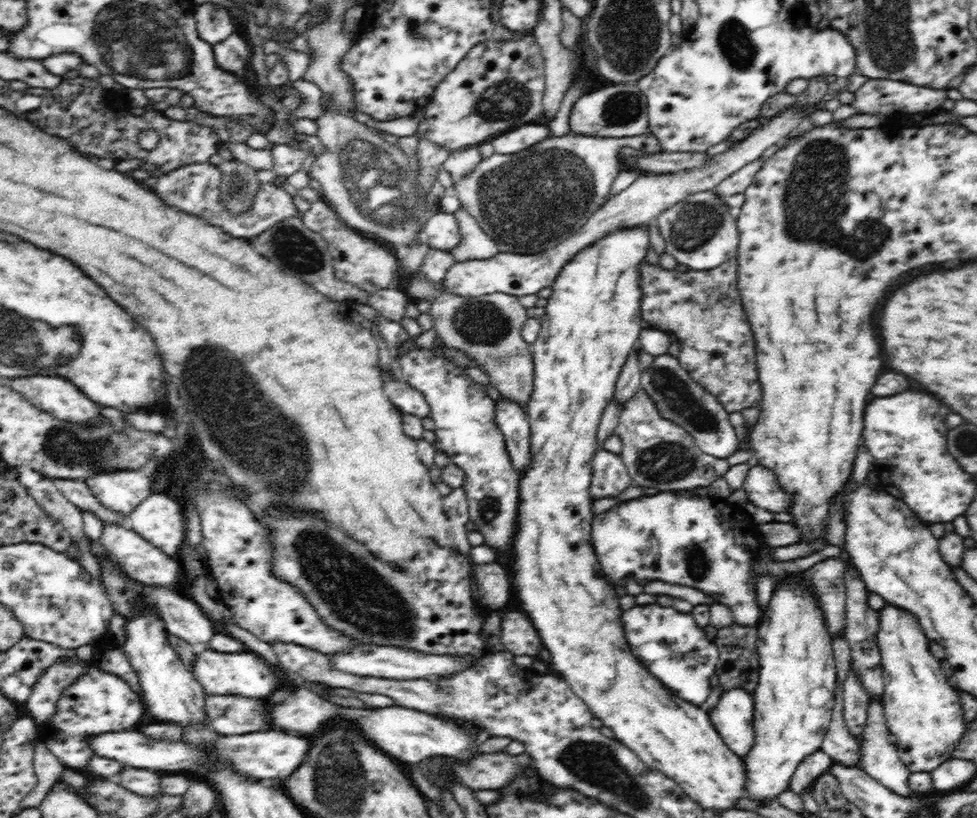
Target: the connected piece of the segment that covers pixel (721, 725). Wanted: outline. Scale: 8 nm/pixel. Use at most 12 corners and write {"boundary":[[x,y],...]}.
{"boundary":[[725,690],[708,710],[741,757],[754,744],[753,693]]}

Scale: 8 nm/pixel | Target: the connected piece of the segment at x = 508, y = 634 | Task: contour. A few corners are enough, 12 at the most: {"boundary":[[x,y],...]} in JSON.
{"boundary":[[524,612],[501,618],[500,642],[514,656],[536,656],[544,647]]}

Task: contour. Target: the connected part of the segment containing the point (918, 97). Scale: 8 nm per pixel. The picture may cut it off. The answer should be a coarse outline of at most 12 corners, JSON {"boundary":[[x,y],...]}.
{"boundary":[[868,79],[858,114],[895,117],[941,109],[944,89]]}

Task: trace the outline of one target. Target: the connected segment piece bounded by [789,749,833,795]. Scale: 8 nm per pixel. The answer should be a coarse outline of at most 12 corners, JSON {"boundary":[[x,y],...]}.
{"boundary":[[823,750],[806,756],[790,790],[801,795],[828,773],[833,760]]}

